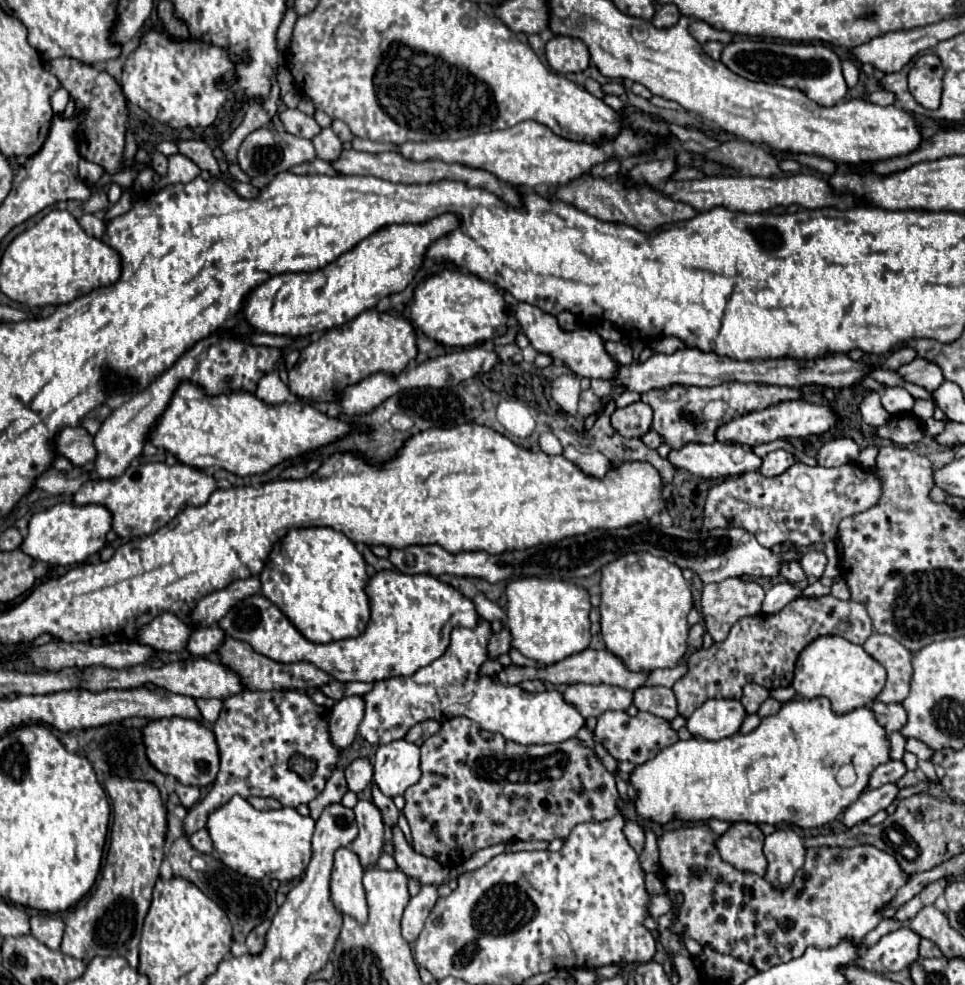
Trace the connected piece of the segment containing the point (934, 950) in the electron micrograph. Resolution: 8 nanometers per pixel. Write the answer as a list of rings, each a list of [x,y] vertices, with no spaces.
[[[921,938],[921,942],[919,942],[919,956],[921,958],[939,958],[941,950],[931,940]]]

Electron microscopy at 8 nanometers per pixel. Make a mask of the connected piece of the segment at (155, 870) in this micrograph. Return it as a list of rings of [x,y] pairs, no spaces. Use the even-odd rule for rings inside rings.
[[[111,776],[105,782],[105,790],[113,804],[113,826],[109,852],[101,870],[101,882],[85,902],[65,914],[61,952],[83,962],[93,960],[95,956],[123,956],[131,968],[137,968],[141,926],[151,906],[151,892],[165,856],[167,812],[159,798],[159,790],[155,790],[149,782]]]

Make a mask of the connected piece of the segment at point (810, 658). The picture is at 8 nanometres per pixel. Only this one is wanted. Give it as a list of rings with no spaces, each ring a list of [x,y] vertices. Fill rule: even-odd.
[[[819,636],[815,638],[795,662],[793,688],[801,698],[827,696],[837,714],[847,714],[855,708],[863,708],[875,700],[885,686],[885,670],[875,662],[863,646],[851,644],[841,636]]]

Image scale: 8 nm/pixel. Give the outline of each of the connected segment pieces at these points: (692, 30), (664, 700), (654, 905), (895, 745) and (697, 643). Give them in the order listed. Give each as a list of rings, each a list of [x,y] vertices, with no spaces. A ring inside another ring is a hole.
[[[691,20],[689,22],[689,34],[699,42],[699,44],[705,44],[709,40],[719,40],[723,44],[729,44],[733,40],[733,34],[725,32],[725,30],[717,30],[713,28],[711,24],[707,22],[701,22],[701,20]]]
[[[665,686],[637,688],[633,692],[633,706],[637,706],[637,710],[645,710],[667,720],[673,720],[679,714],[675,706],[675,696],[671,694],[671,688]]]
[[[661,894],[661,896],[653,896],[651,898],[651,906],[649,906],[649,914],[653,918],[659,918],[661,914],[671,914],[673,910],[673,900],[669,894]]]
[[[893,732],[890,736],[891,741],[891,751],[890,759],[891,760],[900,760],[905,753],[905,743],[906,739],[899,734],[899,732]]]
[[[701,624],[691,626],[691,628],[689,628],[689,640],[687,640],[687,644],[689,644],[691,648],[701,648],[701,644],[703,644],[703,634],[705,634],[705,628],[703,628]]]

